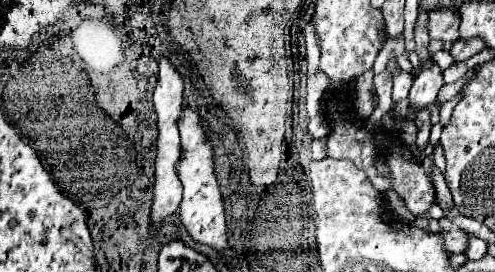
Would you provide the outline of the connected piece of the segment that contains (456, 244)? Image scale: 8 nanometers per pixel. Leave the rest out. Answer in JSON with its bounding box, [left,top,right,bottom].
[439,218,469,254]

